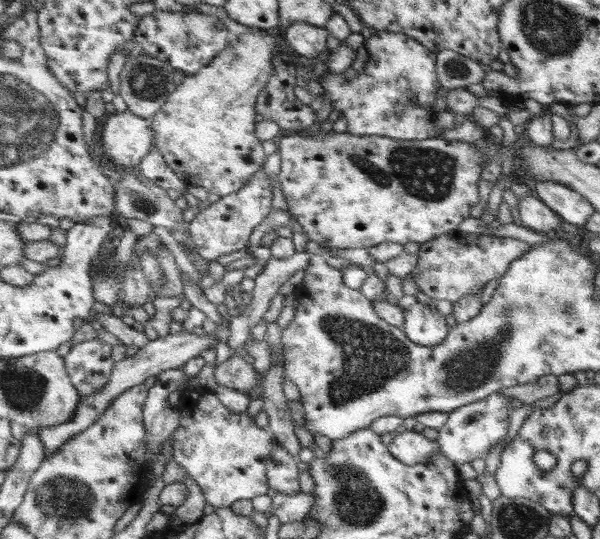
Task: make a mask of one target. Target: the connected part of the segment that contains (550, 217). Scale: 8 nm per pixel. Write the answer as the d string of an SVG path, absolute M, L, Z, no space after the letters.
M535 194L524 196L519 207L524 226L535 230L535 232L545 234L559 230L562 226L563 220L561 220L561 217L542 200L539 200Z

